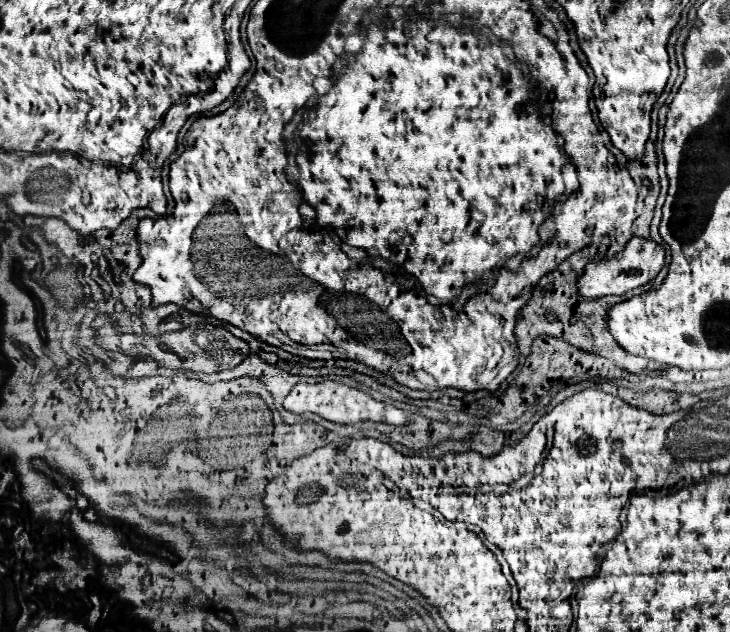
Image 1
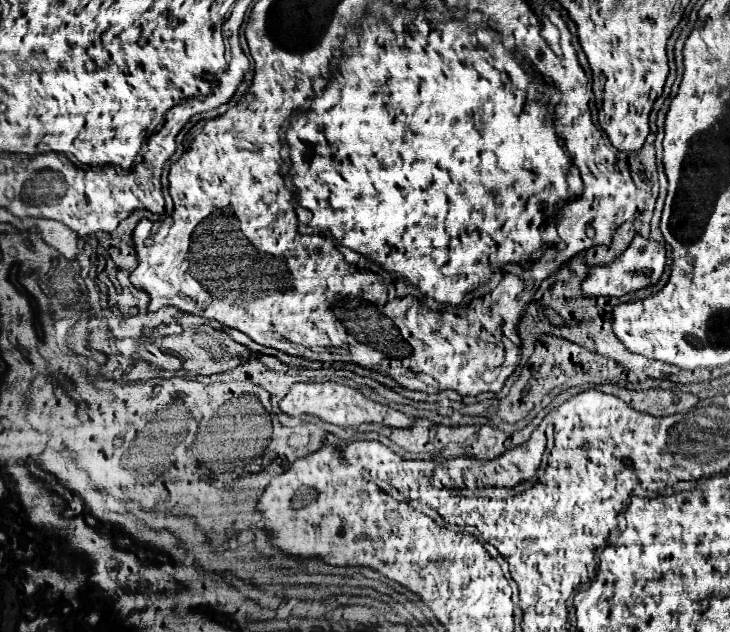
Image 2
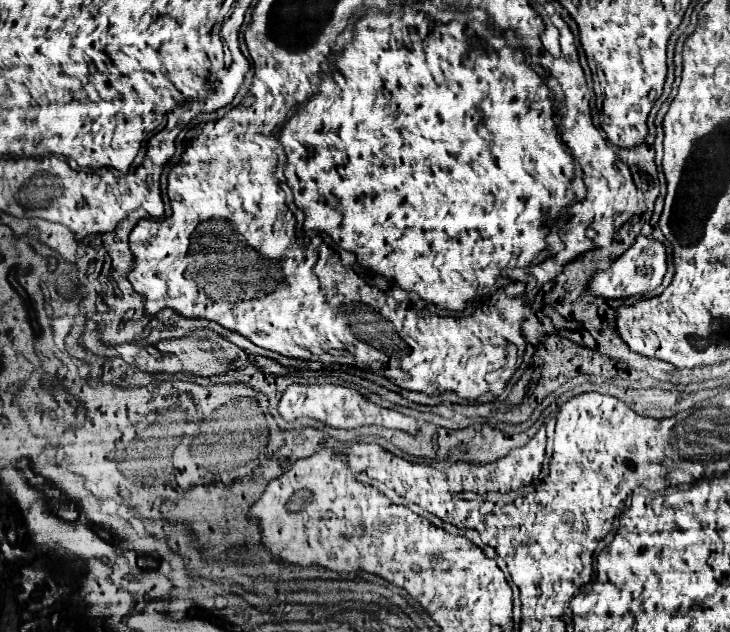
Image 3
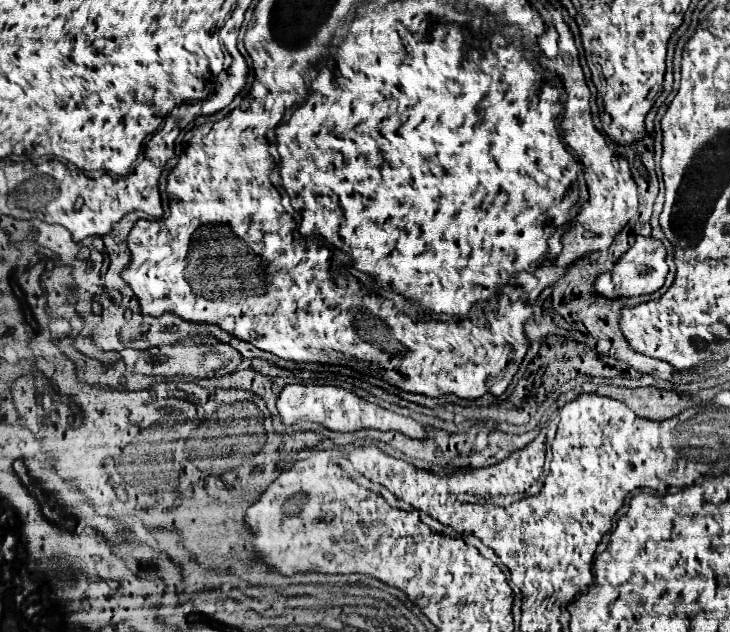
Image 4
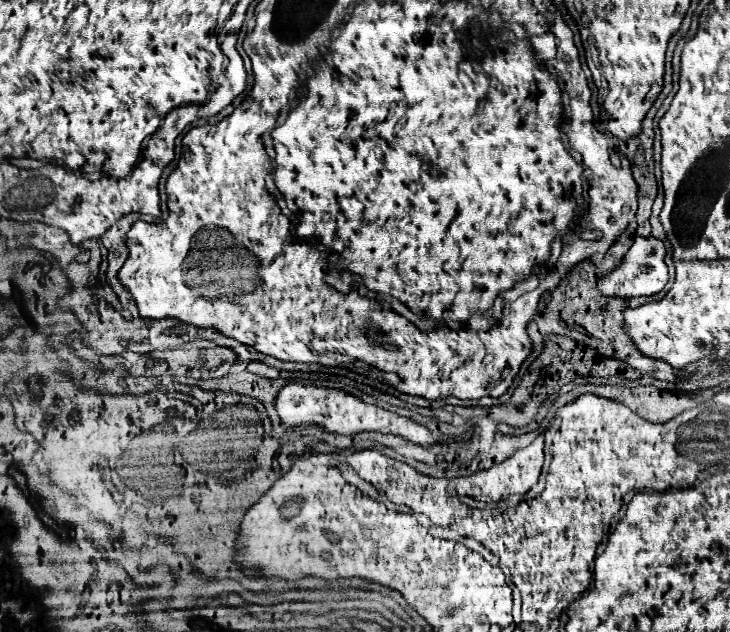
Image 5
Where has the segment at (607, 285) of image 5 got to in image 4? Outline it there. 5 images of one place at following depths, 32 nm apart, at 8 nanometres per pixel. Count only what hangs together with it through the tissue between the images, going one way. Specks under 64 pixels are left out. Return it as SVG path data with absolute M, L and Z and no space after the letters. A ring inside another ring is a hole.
M636 236L634 246L614 264L610 272L604 272L596 278L596 292L604 298L630 298L630 296L642 296L642 294L652 294L664 286L668 274L668 264L666 264L666 248L660 240L656 238L646 238L646 236Z

